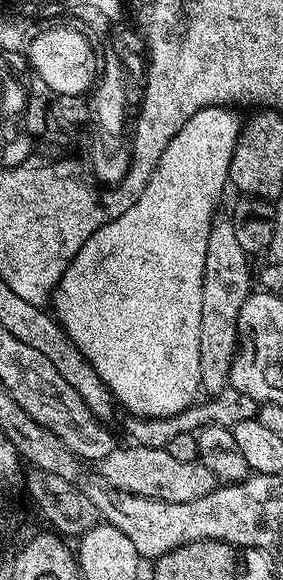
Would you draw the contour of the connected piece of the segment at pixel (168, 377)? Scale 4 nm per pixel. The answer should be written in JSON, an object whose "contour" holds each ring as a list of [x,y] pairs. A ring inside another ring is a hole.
{"contour":[[[230,106],[206,107],[193,113],[193,117],[189,117],[189,121],[181,125],[173,141],[165,145],[165,153],[161,153],[161,161],[157,161],[157,169],[153,169],[153,177],[149,177],[141,197],[137,197],[137,201],[133,201],[133,205],[129,205],[129,209],[125,209],[125,213],[121,213],[117,221],[109,221],[109,225],[101,225],[101,229],[97,229],[97,233],[93,233],[93,237],[89,237],[89,241],[81,245],[77,257],[73,257],[73,261],[65,269],[53,292],[53,304],[55,303],[53,311],[59,326],[67,332],[68,338],[75,343],[77,349],[89,361],[89,365],[97,369],[101,381],[111,390],[111,396],[116,404],[120,408],[123,406],[125,410],[131,411],[127,413],[135,417],[152,419],[176,415],[191,406],[201,395],[201,289],[205,273],[205,245],[209,245],[209,229],[217,218],[215,206],[218,205],[223,190],[228,190],[229,187],[227,174],[229,165],[233,161],[233,149],[237,145],[241,126],[241,119],[231,111],[234,110]]]}

